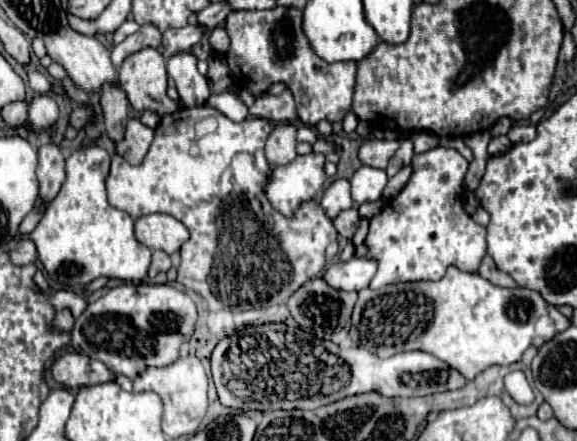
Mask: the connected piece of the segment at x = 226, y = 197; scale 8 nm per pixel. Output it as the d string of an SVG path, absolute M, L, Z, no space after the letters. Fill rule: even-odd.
M208 104L192 108L184 106L174 114L162 116L156 128L156 138L142 164L132 166L118 154L112 158L106 186L108 200L114 208L128 212L134 220L142 216L142 210L144 214L164 212L180 220L190 230L190 240L180 250L182 262L178 266L178 282L202 294L202 298L209 303L209 309L198 309L196 330L200 320L208 320L210 326L225 321L225 317L219 316L225 313L224 304L286 302L302 284L314 280L322 272L326 266L324 250L338 236L330 218L316 200L302 204L294 218L284 218L264 196L262 186L270 176L270 164L264 156L264 142L270 130L270 122L262 118L246 118L236 124Z

